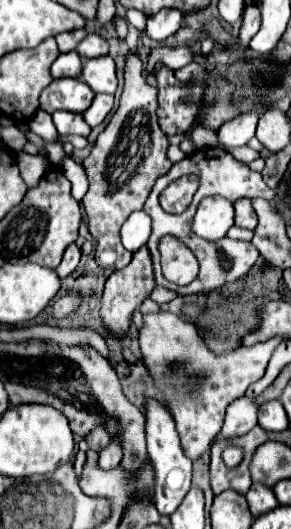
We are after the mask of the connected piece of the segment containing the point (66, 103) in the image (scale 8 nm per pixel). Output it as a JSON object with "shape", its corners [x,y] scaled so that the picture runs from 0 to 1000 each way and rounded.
{"shape":[[[220,146],[220,149],[186,149],[186,153],[144,172],[144,180],[137,180],[137,206],[151,206],[158,214],[186,214],[186,210],[206,210],[206,206],[247,210],[247,214],[289,214],[289,210],[309,202],[316,187],[323,187],[323,172],[316,172],[289,153]]]}

